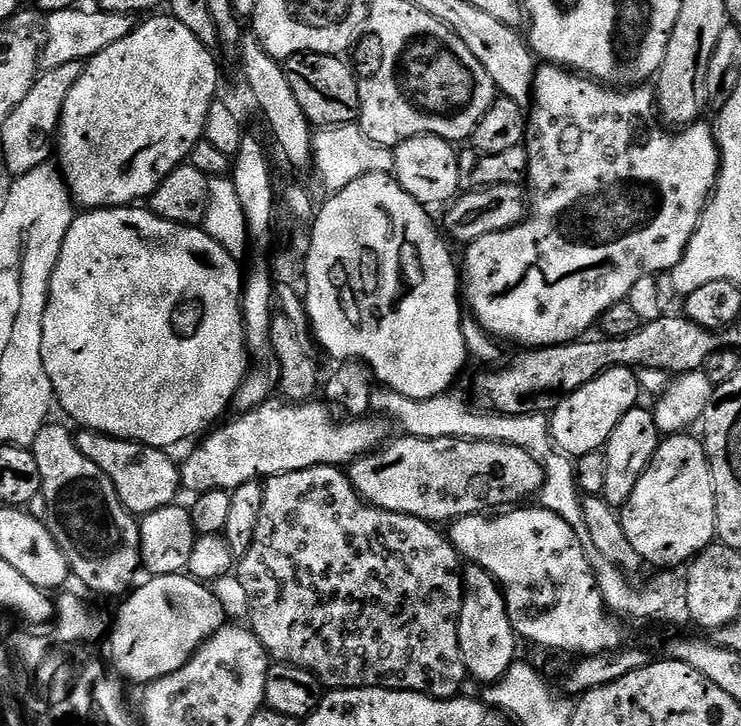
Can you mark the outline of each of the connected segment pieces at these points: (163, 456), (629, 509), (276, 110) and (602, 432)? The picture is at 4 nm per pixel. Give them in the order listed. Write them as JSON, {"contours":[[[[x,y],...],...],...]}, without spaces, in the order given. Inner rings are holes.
{"contours":[[[[87,430],[77,431],[75,437],[78,450],[82,450],[82,454],[86,454],[86,458],[90,458],[90,462],[94,462],[94,466],[98,466],[98,470],[102,470],[106,478],[110,478],[122,506],[126,506],[126,510],[133,516],[143,518],[154,510],[162,510],[168,504],[177,503],[176,495],[182,492],[180,472],[177,461],[172,461],[165,449],[151,448],[145,444],[135,444],[133,440],[120,440],[117,436],[103,436],[100,432]]],[[[672,434],[661,439],[660,449],[654,454],[642,478],[638,478],[638,486],[634,486],[634,494],[630,494],[619,517],[622,530],[626,534],[626,542],[634,546],[645,565],[679,569],[702,550],[706,550],[716,540],[716,495],[703,443],[697,437],[695,440],[692,434]]],[[[252,34],[245,35],[241,39],[238,51],[240,51],[240,72],[244,75],[244,80],[248,83],[248,88],[252,91],[252,96],[256,99],[256,104],[260,107],[260,112],[264,115],[264,120],[268,123],[281,154],[294,167],[307,169],[311,163],[314,128],[308,123],[306,114],[302,114],[302,108],[298,106],[294,94],[290,91],[281,61],[266,54],[264,47]]],[[[611,368],[598,378],[586,382],[571,392],[557,408],[551,409],[552,442],[569,458],[579,458],[591,452],[600,452],[604,443],[614,434],[614,426],[622,422],[622,414],[637,407],[642,391],[637,373],[630,368]]]]}

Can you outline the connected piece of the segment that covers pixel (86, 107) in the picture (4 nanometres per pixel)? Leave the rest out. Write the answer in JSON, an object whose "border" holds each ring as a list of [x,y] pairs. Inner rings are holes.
{"border":[[[165,14],[165,16],[156,16],[156,17],[155,17],[155,16],[156,16],[156,15],[153,15],[153,16],[152,16],[152,17],[151,17],[151,18],[148,18],[148,19],[152,19],[152,18],[153,18],[153,20],[148,20],[148,21],[146,21],[146,22],[145,22],[145,24],[140,24],[140,23],[137,23],[137,24],[136,24],[136,25],[135,25],[135,27],[133,27],[133,29],[132,29],[132,32],[131,32],[131,33],[129,33],[129,35],[128,35],[128,36],[126,36],[126,37],[124,37],[124,38],[122,38],[122,40],[121,40],[121,41],[120,41],[120,42],[114,42],[114,44],[113,44],[113,45],[112,45],[112,46],[106,46],[106,50],[102,50],[102,51],[101,51],[101,52],[100,52],[100,53],[98,53],[98,55],[97,55],[97,56],[93,56],[93,57],[92,57],[92,59],[91,59],[91,60],[89,60],[89,61],[87,61],[87,63],[85,63],[85,64],[84,64],[84,72],[83,72],[83,74],[81,74],[81,76],[80,76],[80,77],[79,77],[79,78],[78,78],[78,82],[74,82],[74,86],[73,86],[73,87],[72,87],[72,89],[71,89],[71,90],[70,90],[70,94],[69,94],[69,95],[68,95],[68,97],[67,97],[67,98],[66,98],[66,102],[65,102],[65,103],[64,103],[64,108],[63,108],[63,109],[62,109],[62,110],[61,110],[61,111],[60,111],[60,126],[59,126],[59,129],[58,129],[58,156],[59,156],[59,152],[60,152],[60,161],[58,161],[58,167],[59,167],[59,169],[60,169],[60,171],[61,171],[61,173],[62,173],[62,175],[63,175],[63,178],[64,178],[64,182],[65,182],[65,184],[67,184],[67,186],[68,186],[68,190],[69,190],[69,193],[70,193],[70,195],[71,195],[71,197],[72,197],[72,199],[73,199],[73,201],[75,201],[75,203],[76,203],[76,204],[77,204],[77,205],[79,205],[79,207],[80,207],[80,208],[81,208],[81,209],[84,209],[84,210],[91,210],[91,209],[94,209],[94,208],[123,208],[123,207],[125,207],[125,206],[132,206],[132,205],[135,205],[135,204],[136,204],[136,203],[137,203],[137,202],[144,202],[144,201],[147,201],[147,199],[148,199],[148,197],[149,197],[149,196],[151,196],[151,195],[152,195],[152,191],[154,191],[154,190],[155,190],[155,188],[156,188],[156,187],[158,187],[158,185],[159,185],[159,184],[160,184],[160,181],[162,181],[162,180],[165,180],[165,178],[167,178],[167,177],[168,177],[168,176],[169,176],[169,175],[170,175],[170,174],[171,174],[171,173],[172,173],[172,171],[174,171],[174,169],[175,169],[175,168],[176,168],[176,167],[177,167],[177,166],[179,166],[179,164],[183,164],[183,163],[185,163],[185,160],[186,160],[186,157],[187,157],[187,154],[188,154],[188,149],[189,149],[189,147],[190,147],[190,146],[191,146],[191,145],[194,145],[194,144],[196,144],[196,143],[198,143],[198,141],[200,141],[200,140],[201,140],[201,139],[202,139],[202,137],[203,137],[203,134],[204,134],[204,122],[205,122],[205,118],[206,118],[206,114],[207,114],[207,113],[208,113],[208,107],[210,107],[210,106],[211,106],[211,105],[212,105],[212,101],[213,101],[213,100],[215,100],[215,99],[217,99],[217,96],[218,96],[218,92],[216,92],[216,83],[218,83],[218,82],[219,82],[219,80],[220,80],[220,76],[219,76],[219,74],[218,74],[218,73],[216,73],[216,60],[215,60],[215,58],[214,58],[214,57],[212,57],[212,56],[211,56],[211,54],[210,54],[210,53],[208,53],[208,52],[211,52],[211,51],[209,51],[209,49],[208,49],[208,48],[207,48],[207,47],[206,47],[206,46],[205,46],[205,44],[203,44],[203,43],[202,43],[202,42],[198,42],[198,38],[194,38],[194,34],[190,34],[190,30],[186,30],[186,26],[182,26],[182,22],[181,22],[181,21],[180,21],[180,20],[178,20],[178,19],[176,19],[176,17],[175,17],[175,16],[173,16],[173,15],[171,15],[171,14]]]}

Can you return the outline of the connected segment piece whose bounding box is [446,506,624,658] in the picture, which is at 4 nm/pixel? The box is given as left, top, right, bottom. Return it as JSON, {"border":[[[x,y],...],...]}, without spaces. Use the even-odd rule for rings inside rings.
{"border":[[[516,506],[511,510],[505,511],[503,514],[496,514],[493,520],[487,520],[487,515],[463,516],[457,520],[451,521],[450,527],[447,529],[446,535],[448,540],[455,546],[457,552],[469,565],[483,568],[492,576],[493,580],[499,585],[500,591],[503,593],[504,601],[508,607],[508,617],[512,623],[512,628],[516,631],[517,637],[521,641],[529,640],[532,644],[537,644],[540,648],[553,648],[556,652],[573,652],[573,657],[583,658],[585,656],[597,656],[603,652],[615,652],[621,647],[624,636],[624,628],[619,619],[613,613],[609,612],[604,604],[604,599],[600,593],[599,587],[594,583],[593,577],[590,575],[590,568],[584,565],[584,552],[580,549],[580,544],[576,541],[573,525],[561,520],[559,516],[555,516],[552,511],[543,506],[535,506],[536,508],[528,508],[532,506]]]}

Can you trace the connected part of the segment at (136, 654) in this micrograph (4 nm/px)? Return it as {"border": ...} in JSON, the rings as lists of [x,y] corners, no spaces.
{"border":[[[187,574],[154,576],[145,581],[140,589],[137,587],[127,593],[123,601],[125,604],[120,608],[120,617],[112,628],[112,637],[108,640],[108,652],[112,655],[113,666],[121,672],[119,675],[125,681],[133,680],[134,683],[140,684],[139,686],[147,686],[153,680],[182,670],[188,659],[200,649],[205,640],[209,640],[212,634],[220,629],[226,620],[220,605],[216,602],[215,591],[207,583],[193,580]]]}

